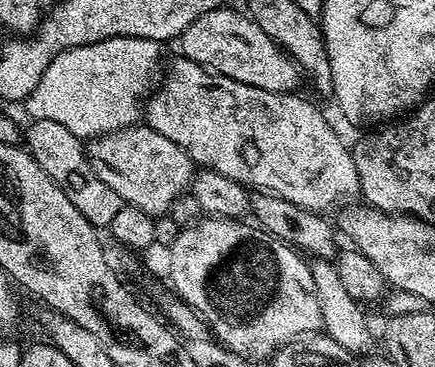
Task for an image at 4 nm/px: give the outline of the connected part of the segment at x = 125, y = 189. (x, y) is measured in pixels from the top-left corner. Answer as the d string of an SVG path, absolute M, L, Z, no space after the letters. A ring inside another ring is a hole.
M145 123L118 129L115 133L103 133L93 138L85 146L85 151L94 174L104 179L123 203L140 207L140 211L155 219L171 212L174 200L191 188L196 173L194 162L184 150Z

